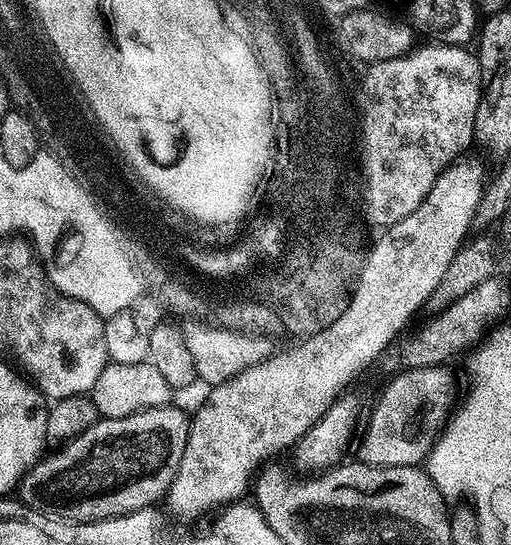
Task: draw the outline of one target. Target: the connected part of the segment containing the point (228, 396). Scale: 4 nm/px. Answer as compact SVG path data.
M456 162L452 164L449 168L446 169L446 171L442 172L441 175L439 175L436 178L436 182L432 186L432 190L428 190L428 194L423 198L422 204L420 206L416 206L416 210L412 210L412 214L408 214L408 218L401 219L400 222L398 222L393 228L392 228L392 234L394 236L388 236L389 234L382 234L377 237L374 241L375 244L372 245L372 243L369 245L368 251L365 253L364 256L364 263L362 266L362 269L365 271L365 279L364 279L364 286L363 286L363 294L362 296L355 296L354 304L351 304L351 308L348 312L346 312L346 316L343 316L342 320L338 321L332 328L330 328L330 331L326 331L322 333L320 336L316 336L314 340L310 340L308 344L305 345L305 347L297 348L297 351L292 351L285 353L284 356L277 357L277 359L272 360L269 362L269 364L264 364L261 368L254 368L251 369L250 372L246 372L245 375L239 376L237 375L236 378L233 379L231 383L226 384L225 387L219 388L217 385L213 385L209 389L210 392L206 396L206 401L203 402L202 405L198 408L198 413L195 414L195 416L192 416L192 419L190 420L190 433L188 434L188 438L186 439L186 445L184 446L184 454L180 458L180 466L178 467L178 473L176 474L176 478L172 482L172 486L170 487L169 493L168 493L168 501L170 500L170 508L172 511L175 512L176 515L179 516L182 520L194 520L197 518L197 516L202 516L205 514L205 512L213 513L215 510L221 509L223 506L229 506L235 502L241 501L243 499L242 496L245 494L247 495L248 489L251 487L252 481L255 479L256 473L267 463L266 460L269 458L269 456L274 456L277 454L277 452L282 452L287 448L287 450L293 449L295 447L295 444L317 421L319 420L320 413L324 412L325 410L329 409L334 400L337 400L341 394L345 393L347 389L349 389L351 386L349 386L350 383L353 382L354 379L357 378L358 375L361 374L362 371L365 370L366 367L369 366L370 363L373 362L374 359L377 358L378 355L381 354L382 351L385 350L386 347L389 346L390 343L393 342L394 339L397 338L398 335L402 332L402 327L405 326L406 323L409 322L410 319L413 318L414 315L417 314L417 312L421 313L423 311L424 305L426 303L426 299L428 298L428 294L432 294L432 290L436 290L436 285L440 282L440 278L444 278L444 270L448 270L448 262L452 262L452 258L455 256L455 254L458 252L459 248L461 248L464 244L464 241L467 239L466 234L469 232L471 233L472 227L471 224L473 222L473 215L476 214L476 208L480 203L481 196L483 193L483 187L484 187L484 177L482 178L482 168L478 164L462 164L463 162Z

